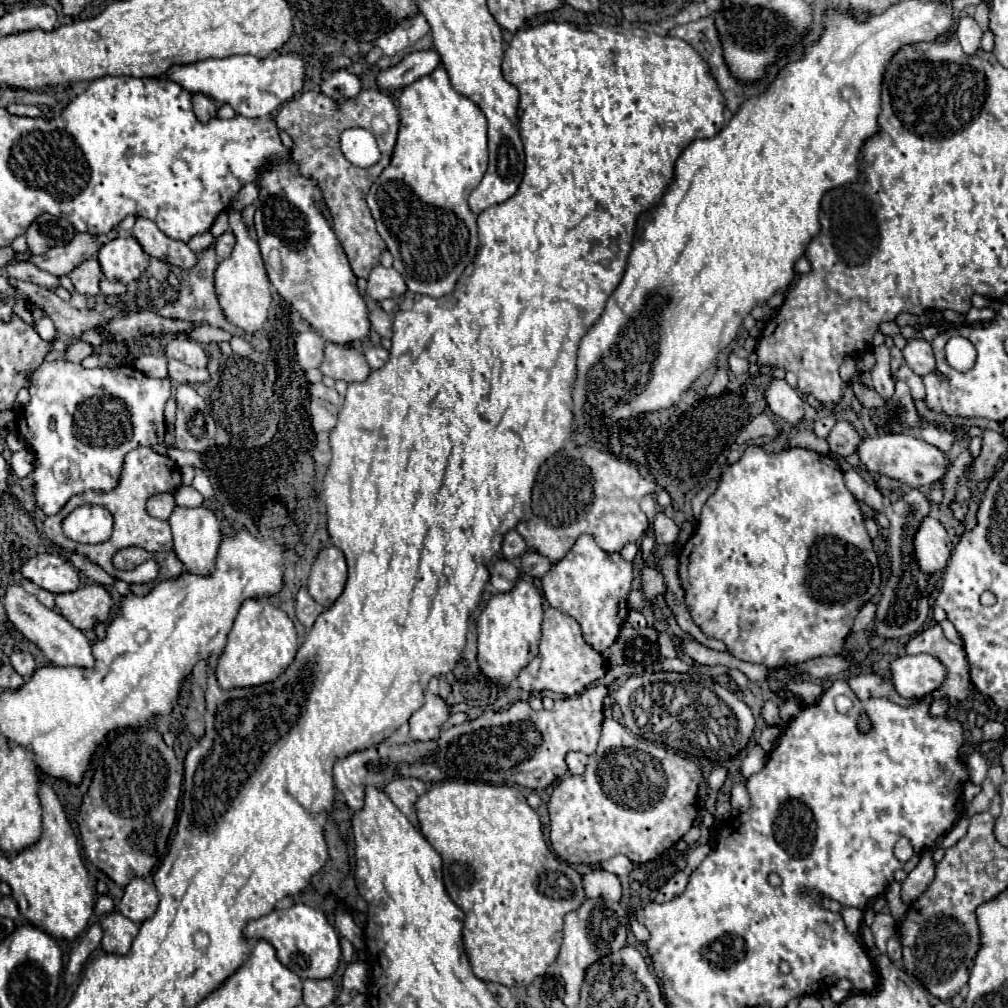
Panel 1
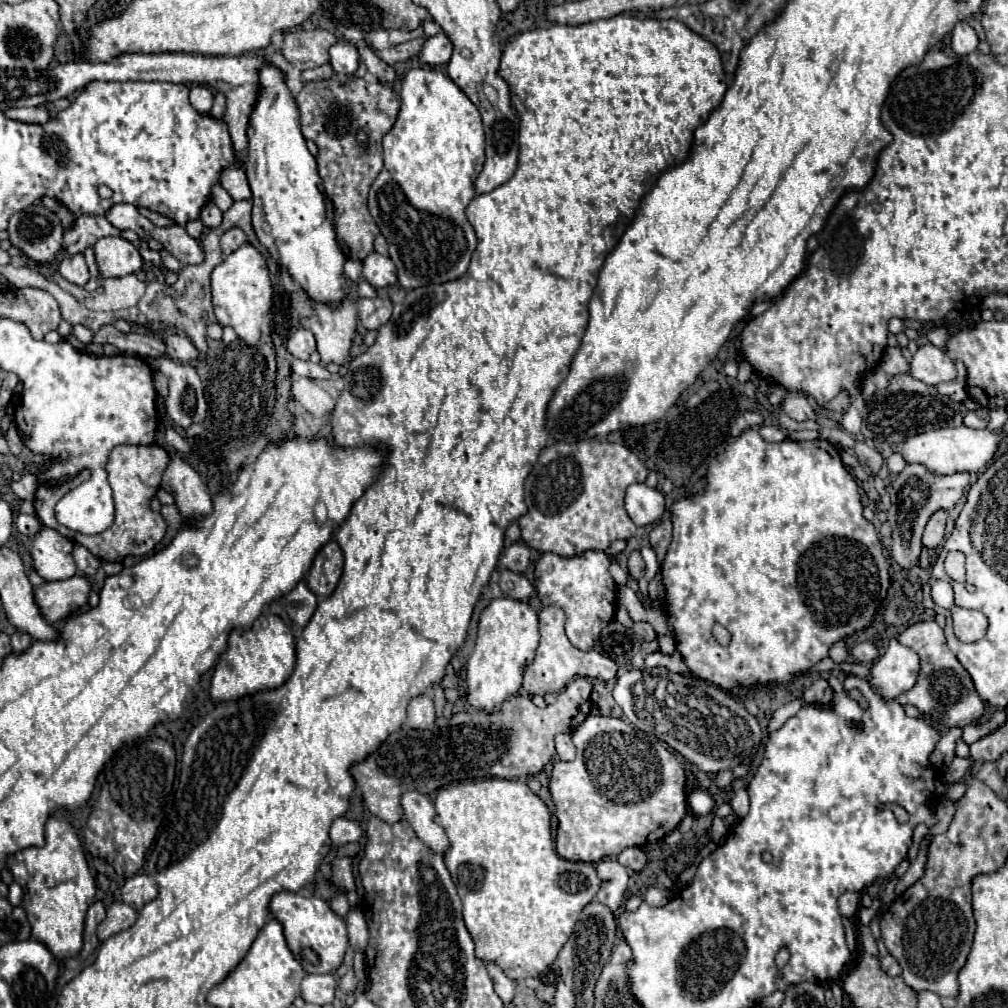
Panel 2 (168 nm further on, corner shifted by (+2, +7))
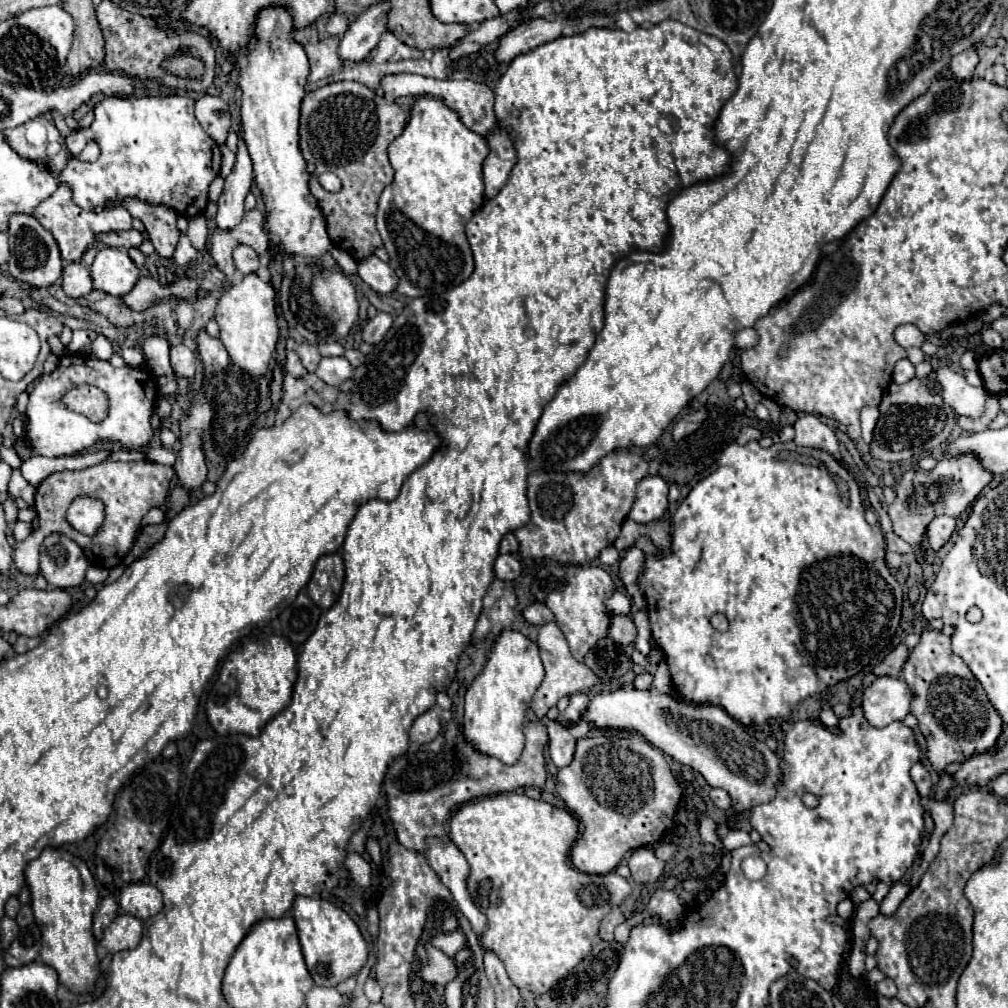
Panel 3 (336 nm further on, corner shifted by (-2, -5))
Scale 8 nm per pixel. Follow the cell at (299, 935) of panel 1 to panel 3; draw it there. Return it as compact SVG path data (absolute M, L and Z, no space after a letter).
M296 897L290 915L298 929L298 939L306 967L316 985L336 987L340 981L346 981L362 969L362 965L368 959L368 945L356 923L342 909L334 907L330 901L324 899Z

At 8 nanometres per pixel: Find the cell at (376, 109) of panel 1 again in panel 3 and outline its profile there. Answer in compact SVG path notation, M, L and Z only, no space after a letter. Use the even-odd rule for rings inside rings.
M352 81L324 85L308 93L302 101L300 149L306 163L314 163L316 167L310 179L310 191L326 215L332 243L348 251L356 261L370 257L382 247L374 219L376 203L384 187L394 179L386 149L402 133L404 125L406 111L400 105L388 103L382 93ZM324 171L332 171L340 177L342 189L338 193L328 193L318 183Z

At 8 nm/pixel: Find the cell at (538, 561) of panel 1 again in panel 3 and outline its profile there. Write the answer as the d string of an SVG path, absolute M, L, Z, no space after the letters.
M498 555L494 571L496 571L498 579L514 581L522 573L522 567L520 567L520 561L516 559L516 555Z

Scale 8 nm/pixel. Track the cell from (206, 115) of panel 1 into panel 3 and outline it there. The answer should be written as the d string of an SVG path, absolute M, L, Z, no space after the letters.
M202 95L196 99L196 117L202 129L220 145L226 141L230 129L230 111L228 105L214 95Z

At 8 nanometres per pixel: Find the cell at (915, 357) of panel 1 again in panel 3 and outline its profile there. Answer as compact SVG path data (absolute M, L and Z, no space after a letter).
M940 365L934 369L934 381L942 387L942 399L946 405L950 405L958 415L968 417L980 417L984 411L984 387L970 385L962 373L952 371L948 365Z

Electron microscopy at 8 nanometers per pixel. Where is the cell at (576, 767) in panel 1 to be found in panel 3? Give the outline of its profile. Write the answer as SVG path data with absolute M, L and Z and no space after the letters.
M548 721L548 735L550 735L550 759L554 761L554 765L566 767L570 765L570 761L574 759L574 749L576 749L576 739L570 735L570 731L562 725L558 725L556 721Z

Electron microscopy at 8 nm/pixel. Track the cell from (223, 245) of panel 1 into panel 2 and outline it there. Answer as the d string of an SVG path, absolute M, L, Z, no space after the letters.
M228 229L224 235L222 235L222 239L220 239L220 247L222 247L222 253L224 253L224 257L228 257L232 251L236 251L238 247L242 247L242 245L246 245L248 243L248 239L246 239L246 235L244 235L244 231L242 229Z

